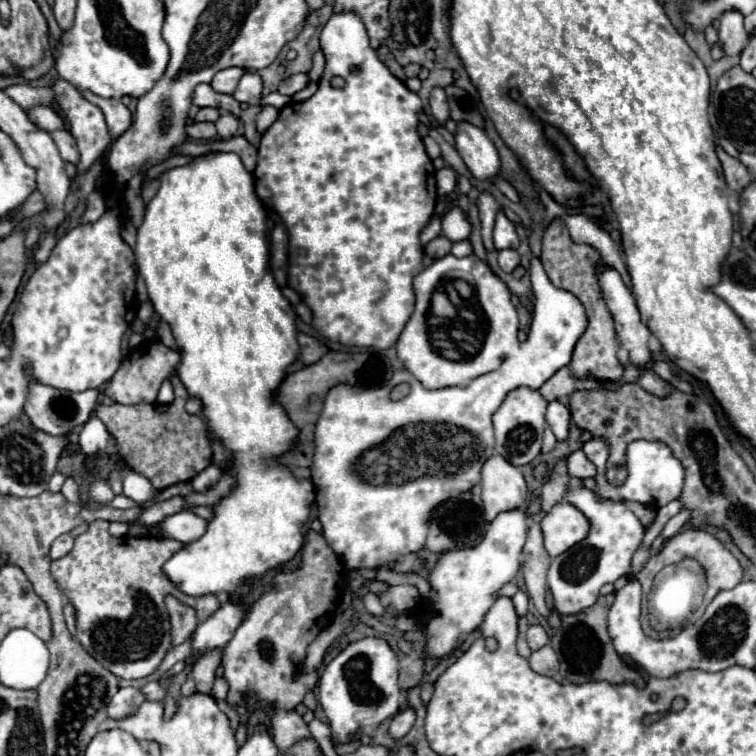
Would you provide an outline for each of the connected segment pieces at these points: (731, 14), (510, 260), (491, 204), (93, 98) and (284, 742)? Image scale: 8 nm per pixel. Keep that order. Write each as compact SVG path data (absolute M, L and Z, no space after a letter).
M735 9L725 11L719 17L717 29L719 29L719 41L723 43L725 55L739 55L743 47L749 43L749 33L743 27L743 15Z
M503 249L499 251L499 267L505 271L505 273L511 273L517 265L519 265L521 257L515 249Z
M483 191L477 199L477 207L479 207L479 219L481 219L481 235L483 235L483 243L485 249L493 249L493 223L495 223L495 215L501 209L499 203L495 201L495 197L489 191Z
M81 91L81 93L83 93L83 97L87 97L93 105L97 105L103 111L113 139L117 139L119 135L123 135L129 129L133 117L131 117L131 111L119 99L103 99L91 91Z
M267 703L267 707L271 707L271 725L275 729L275 743L281 753L289 751L299 739L311 737L303 717L295 709L285 711L275 707L273 703Z

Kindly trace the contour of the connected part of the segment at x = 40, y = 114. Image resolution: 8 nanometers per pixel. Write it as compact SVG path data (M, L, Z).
M37 105L33 109L27 111L27 117L41 129L45 131L55 131L55 129L65 129L63 119L57 115L57 111L53 107L45 107L45 105Z

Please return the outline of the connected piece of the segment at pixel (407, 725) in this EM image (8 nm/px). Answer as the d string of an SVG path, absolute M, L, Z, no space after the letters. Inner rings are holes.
M413 707L401 709L401 711L391 719L391 727L389 727L391 737L393 737L395 741L399 741L401 737L405 737L405 735L409 733L409 729L413 727L413 723L415 723L415 709L413 709Z

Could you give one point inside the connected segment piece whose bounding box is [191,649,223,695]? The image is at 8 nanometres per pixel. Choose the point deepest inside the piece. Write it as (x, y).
(204, 671)

